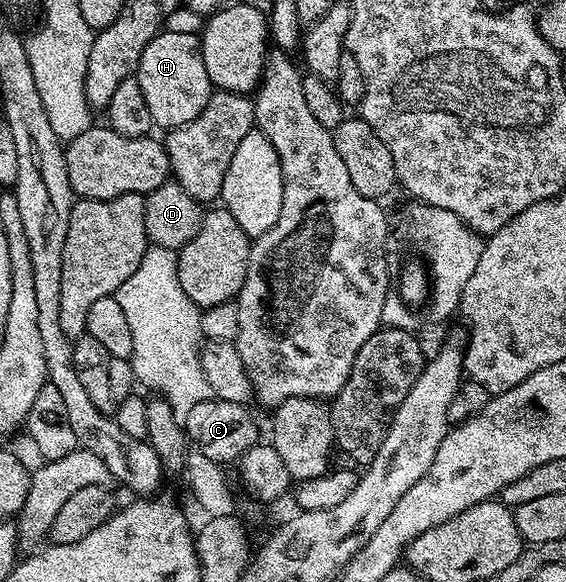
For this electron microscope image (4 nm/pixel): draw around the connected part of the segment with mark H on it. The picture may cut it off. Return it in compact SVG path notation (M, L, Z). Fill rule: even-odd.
M160 31L142 50L142 58L134 73L138 86L146 98L150 118L157 129L171 130L194 122L214 91L202 62L200 38L197 34L174 34Z

